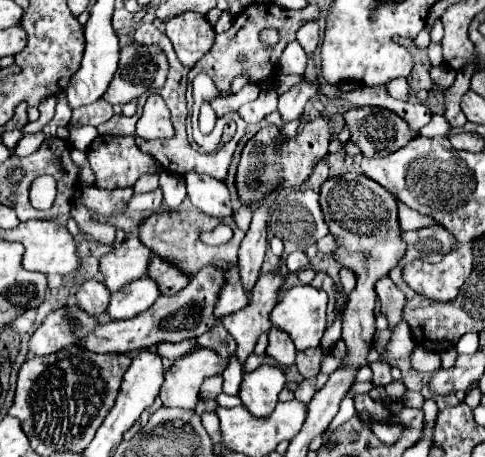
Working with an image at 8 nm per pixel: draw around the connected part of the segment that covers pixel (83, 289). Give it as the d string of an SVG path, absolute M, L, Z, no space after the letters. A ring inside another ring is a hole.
M86 280L82 286L76 290L76 306L82 308L84 312L90 312L90 316L98 316L106 310L110 302L110 292L102 282L96 280Z

